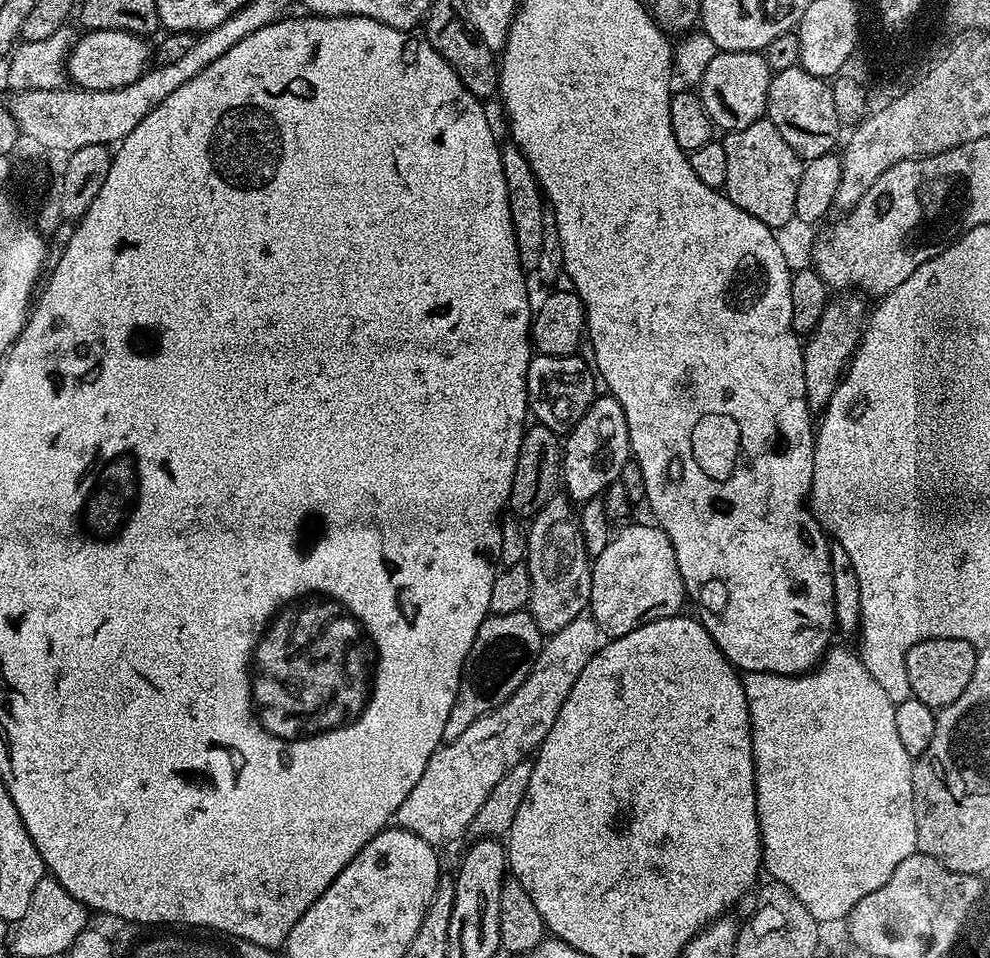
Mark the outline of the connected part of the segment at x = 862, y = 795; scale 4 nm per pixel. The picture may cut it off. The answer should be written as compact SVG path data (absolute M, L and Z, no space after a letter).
M833 647L820 660L815 670L809 670L803 674L795 676L783 676L778 672L744 672L742 679L744 682L744 693L746 694L746 702L748 703L748 712L752 716L752 761L756 767L756 812L760 815L760 843L764 845L764 858L762 861L766 872L769 872L771 879L778 884L784 884L796 895L798 902L802 902L802 906L806 906L806 910L810 910L810 914L814 914L814 918L821 922L827 920L843 921L850 914L850 910L862 900L866 898L866 894L874 894L874 890L878 890L878 886L882 886L887 878L893 874L897 868L898 862L904 861L917 851L917 824L916 824L916 803L913 798L913 763L914 758L907 754L906 748L899 741L897 723L894 714L896 713L896 705L892 699L887 697L886 690L882 690L882 686L878 686L878 682L874 682L870 670L866 670L866 666L860 661L859 655L855 651L847 652L844 648Z

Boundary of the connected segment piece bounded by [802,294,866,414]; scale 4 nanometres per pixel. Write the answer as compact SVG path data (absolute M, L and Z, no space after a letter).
M844 294L841 300L833 299L826 307L818 326L807 337L802 351L804 361L802 370L806 378L806 398L808 407L813 413L823 413L824 407L830 402L834 390L840 385L841 379L855 353L856 346L862 335L862 325L866 320L865 301L852 294Z

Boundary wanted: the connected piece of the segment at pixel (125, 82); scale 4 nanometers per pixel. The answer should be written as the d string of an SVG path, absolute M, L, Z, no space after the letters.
M91 30L83 33L84 37L77 39L71 45L66 56L66 76L77 88L85 88L88 92L105 92L122 86L130 86L139 76L143 76L150 64L150 44L142 36L135 36L129 32L118 32L116 30Z

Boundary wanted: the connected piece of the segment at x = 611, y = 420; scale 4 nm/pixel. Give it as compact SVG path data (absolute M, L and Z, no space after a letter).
M611 394L597 395L562 444L562 484L576 502L603 497L619 481L622 466L630 459L630 430L622 406Z

